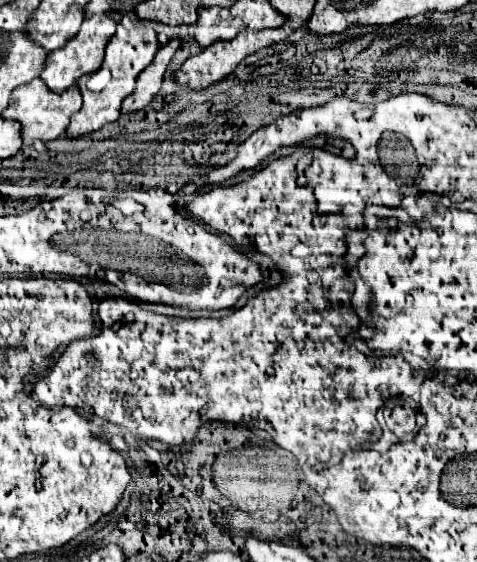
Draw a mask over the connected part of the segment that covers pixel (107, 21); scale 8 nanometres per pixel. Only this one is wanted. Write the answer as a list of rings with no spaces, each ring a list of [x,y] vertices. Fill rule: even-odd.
[[[88,16],[76,36],[66,40],[66,44],[62,48],[52,50],[48,54],[46,68],[40,74],[42,80],[46,82],[46,86],[54,92],[62,92],[68,86],[72,86],[80,76],[96,72],[104,62],[104,48],[108,44],[108,40],[114,36],[114,30],[116,30],[116,22],[110,16]]]

